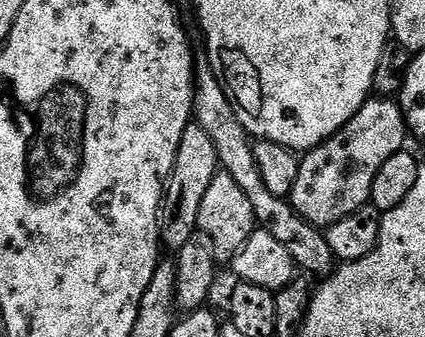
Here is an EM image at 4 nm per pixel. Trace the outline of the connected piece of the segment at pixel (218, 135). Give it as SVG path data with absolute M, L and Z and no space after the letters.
M205 56L198 57L195 62L192 121L199 128L203 128L207 136L211 136L215 144L218 167L229 174L231 180L239 184L239 189L245 193L247 200L251 200L251 208L257 217L257 226L271 232L271 236L275 236L275 240L279 240L279 244L283 244L283 248L291 252L294 267L301 269L302 266L307 273L315 274L318 278L328 277L334 269L335 259L324 233L307 220L303 220L303 216L295 212L292 202L279 196L271 196L255 164L254 139L243 128L243 124L239 124L239 116L235 116L231 108L218 71L210 66L208 57Z

